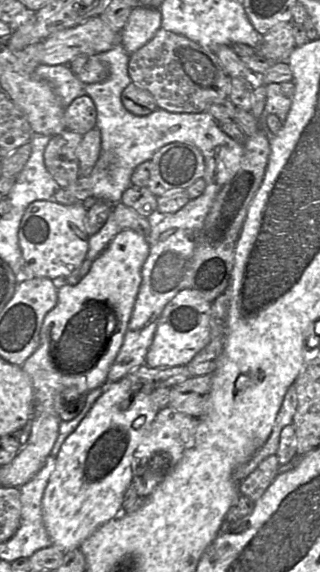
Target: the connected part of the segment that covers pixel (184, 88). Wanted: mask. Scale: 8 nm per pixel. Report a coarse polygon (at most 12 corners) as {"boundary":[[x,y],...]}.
{"boundary":[[162,27],[129,56],[158,108],[201,113],[228,99],[215,53]]}

